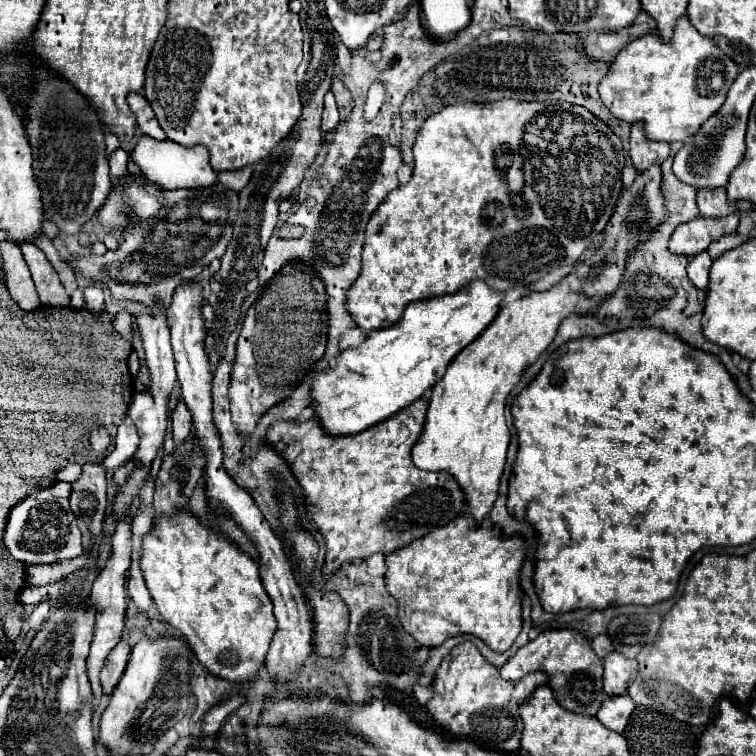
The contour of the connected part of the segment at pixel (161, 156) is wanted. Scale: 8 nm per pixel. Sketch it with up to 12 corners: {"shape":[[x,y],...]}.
{"shape":[[142,135],[132,151],[148,183],[196,189],[216,181],[208,149]]}

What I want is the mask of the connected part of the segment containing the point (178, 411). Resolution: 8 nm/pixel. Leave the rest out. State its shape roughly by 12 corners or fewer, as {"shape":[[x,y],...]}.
{"shape":[[176,401],[172,409],[172,437],[180,443],[190,435],[190,411]]}

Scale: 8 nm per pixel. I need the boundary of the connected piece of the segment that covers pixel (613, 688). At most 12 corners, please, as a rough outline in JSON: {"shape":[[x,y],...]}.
{"shape":[[612,651],[604,657],[602,689],[622,695],[636,677],[636,659]]}

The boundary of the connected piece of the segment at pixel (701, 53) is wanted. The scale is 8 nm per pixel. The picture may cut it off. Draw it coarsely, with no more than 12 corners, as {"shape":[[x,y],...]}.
{"shape":[[684,15],[628,43],[598,93],[648,139],[692,137],[738,65]]}

